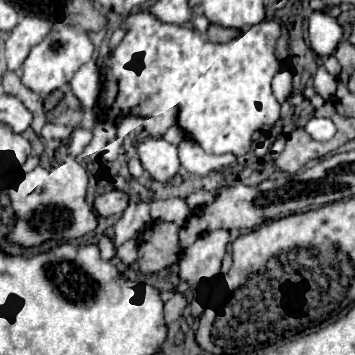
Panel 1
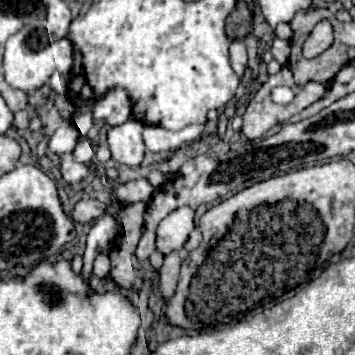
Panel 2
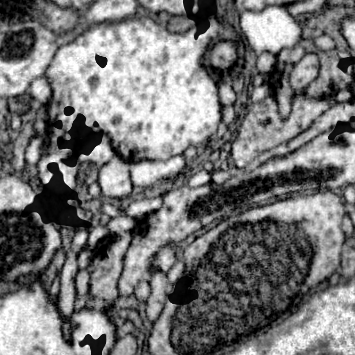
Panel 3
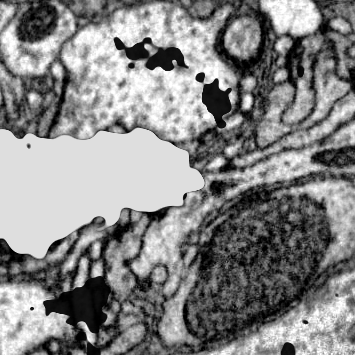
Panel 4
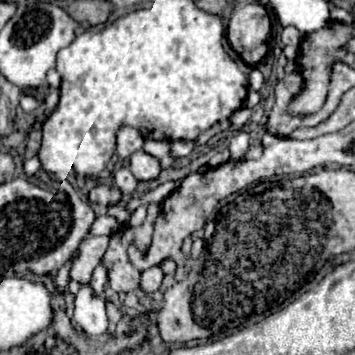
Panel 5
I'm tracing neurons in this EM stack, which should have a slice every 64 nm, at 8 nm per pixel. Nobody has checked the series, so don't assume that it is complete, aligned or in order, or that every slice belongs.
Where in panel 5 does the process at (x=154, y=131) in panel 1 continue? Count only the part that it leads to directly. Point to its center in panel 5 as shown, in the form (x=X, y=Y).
(x=130, y=140)

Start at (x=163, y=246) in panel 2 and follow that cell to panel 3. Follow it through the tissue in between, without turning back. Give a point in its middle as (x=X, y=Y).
(x=163, y=261)

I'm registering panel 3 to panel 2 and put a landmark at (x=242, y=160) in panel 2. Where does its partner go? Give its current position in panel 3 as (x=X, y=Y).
(x=227, y=189)

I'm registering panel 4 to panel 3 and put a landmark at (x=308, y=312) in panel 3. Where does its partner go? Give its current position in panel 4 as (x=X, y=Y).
(x=324, y=295)

